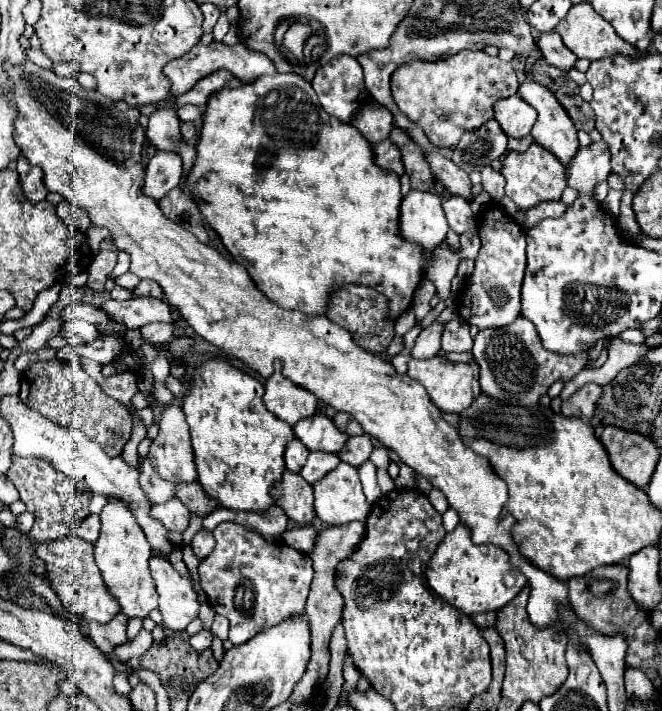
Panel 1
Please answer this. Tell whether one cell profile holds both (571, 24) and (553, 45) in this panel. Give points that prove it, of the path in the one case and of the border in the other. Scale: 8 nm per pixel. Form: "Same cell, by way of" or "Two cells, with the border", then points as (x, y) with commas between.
Two cells, with the border (554, 30), (557, 31), (557, 34), (561, 35), (564, 45), (577, 58)

